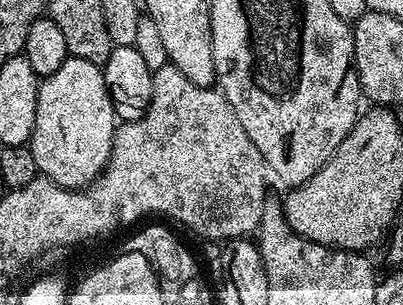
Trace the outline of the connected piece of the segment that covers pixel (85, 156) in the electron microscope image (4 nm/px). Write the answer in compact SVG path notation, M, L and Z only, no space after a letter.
M69 56L54 74L43 77L39 85L30 141L36 171L60 188L86 188L108 165L118 127L118 117L104 81L104 69L94 62Z

